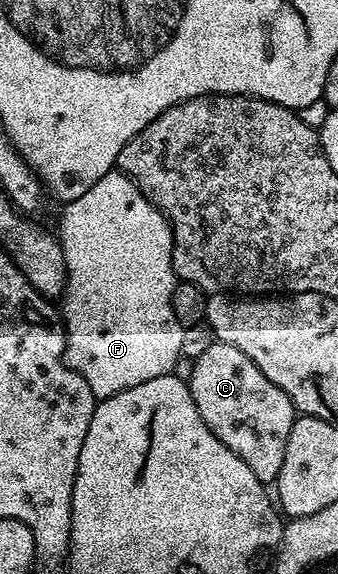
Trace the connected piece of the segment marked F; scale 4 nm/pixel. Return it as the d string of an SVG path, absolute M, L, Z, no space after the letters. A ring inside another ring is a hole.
M118 169L109 171L107 175L100 177L100 181L96 181L96 185L92 185L92 189L88 189L88 193L69 200L63 207L66 208L63 209L62 216L58 219L56 240L61 248L64 268L64 294L60 299L60 319L66 332L66 354L64 356L66 362L70 364L70 368L75 373L84 377L88 389L92 389L95 400L98 401L107 399L109 395L115 395L129 387L140 385L144 381L152 381L161 375L171 374L179 355L182 354L180 341L182 340L183 327L176 321L176 313L172 313L172 305L170 304L176 276L172 265L174 234L170 232L169 219L158 208L150 204L144 197L144 193L140 193L138 186Z

